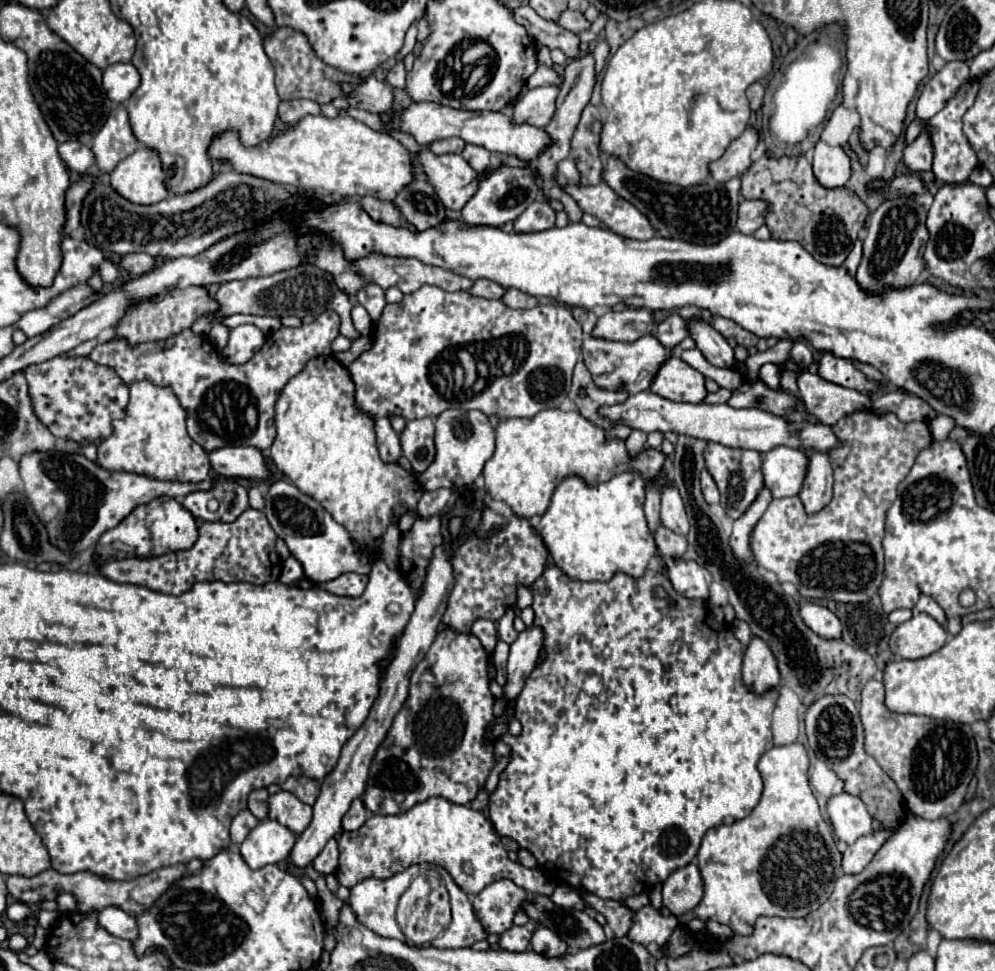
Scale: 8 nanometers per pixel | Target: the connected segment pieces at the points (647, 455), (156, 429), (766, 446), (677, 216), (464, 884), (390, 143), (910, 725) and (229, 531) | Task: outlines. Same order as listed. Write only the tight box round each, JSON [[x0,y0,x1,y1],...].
[[482,409,662,519],[98,379,210,481],[600,391,838,451],[602,157,740,245],[334,797,556,895],[210,115,414,201],[860,679,978,821],[96,509,282,595]]

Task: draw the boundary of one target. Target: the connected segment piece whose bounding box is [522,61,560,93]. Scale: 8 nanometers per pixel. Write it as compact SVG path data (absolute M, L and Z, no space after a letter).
M538 61L538 69L528 77L526 85L522 87L522 93L530 91L534 87L540 87L540 85L560 85L560 77L556 75L556 71L546 67L542 61Z

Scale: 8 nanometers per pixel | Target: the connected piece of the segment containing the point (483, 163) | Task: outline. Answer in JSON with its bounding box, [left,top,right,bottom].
[462,145,490,171]

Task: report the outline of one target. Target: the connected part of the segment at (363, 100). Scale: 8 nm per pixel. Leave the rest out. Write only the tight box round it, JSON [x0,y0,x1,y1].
[342,75,394,115]

